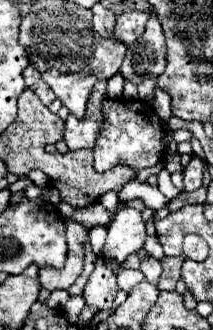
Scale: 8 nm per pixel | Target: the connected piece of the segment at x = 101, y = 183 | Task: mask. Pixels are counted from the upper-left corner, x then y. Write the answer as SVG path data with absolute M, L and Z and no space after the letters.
M75 150L75 152L67 152L67 154L47 154L47 172L45 172L51 180L51 184L55 188L59 188L61 192L61 198L71 204L73 208L79 208L79 206L89 206L89 204L95 204L101 194L105 194L107 190L115 190L119 192L121 186L131 180L131 176L135 174L133 168L129 166L115 166L111 168L111 172L95 172L93 168L93 152L91 150Z

